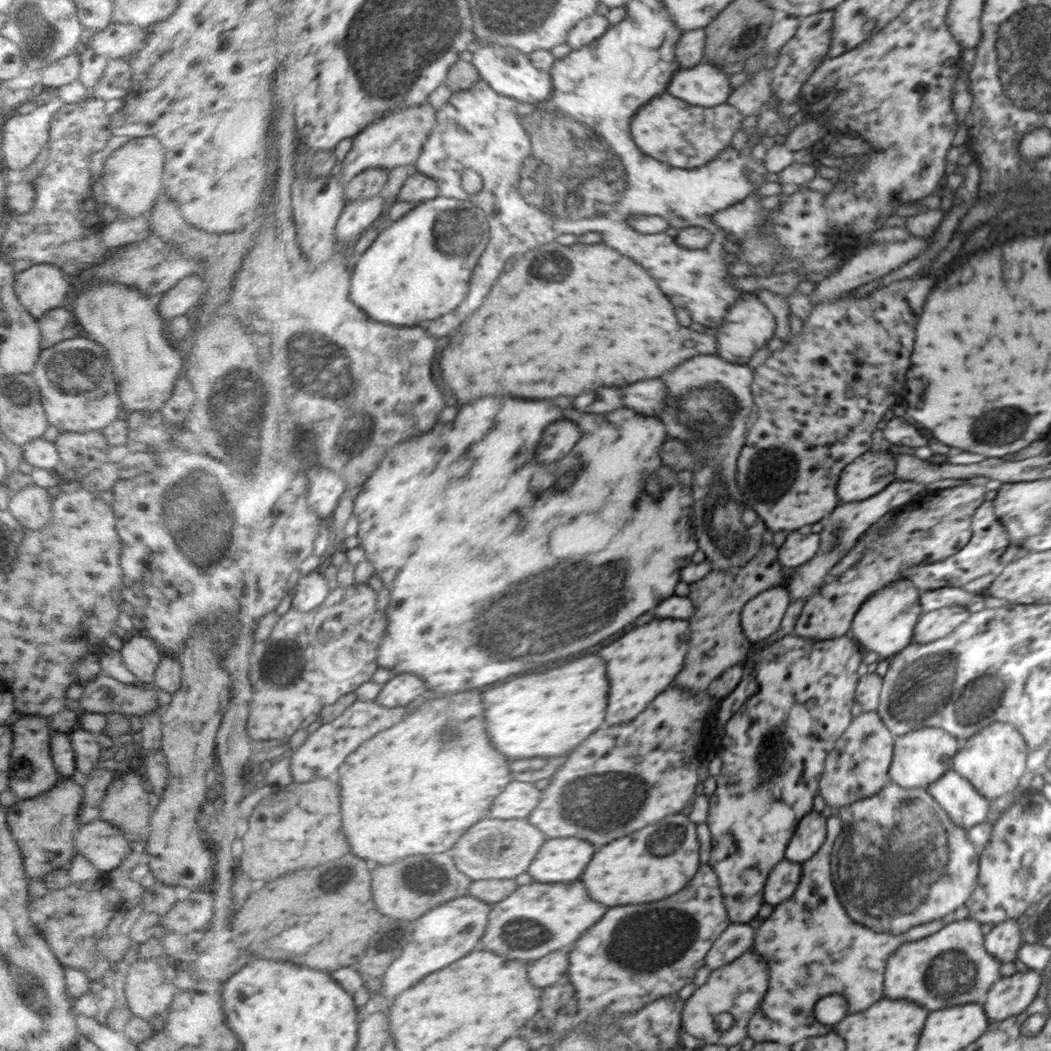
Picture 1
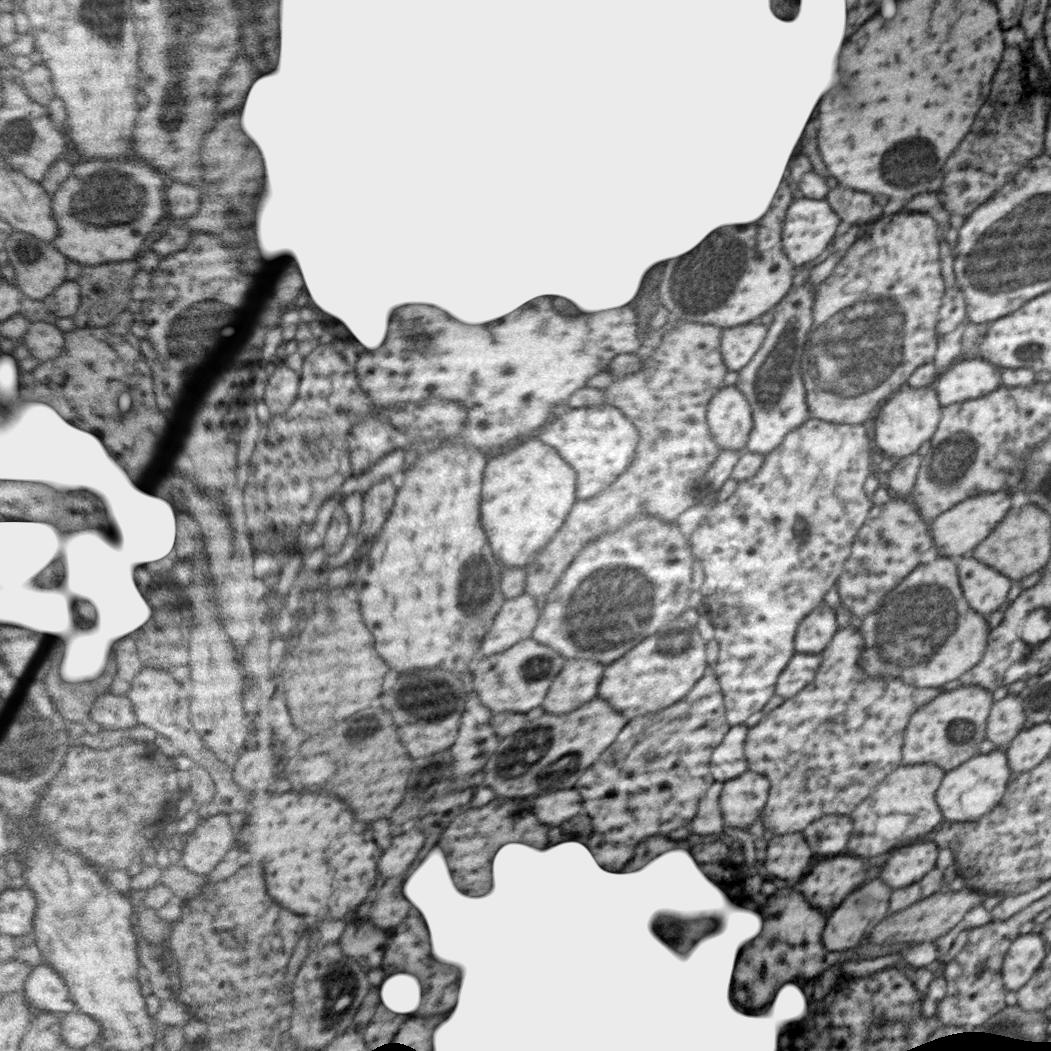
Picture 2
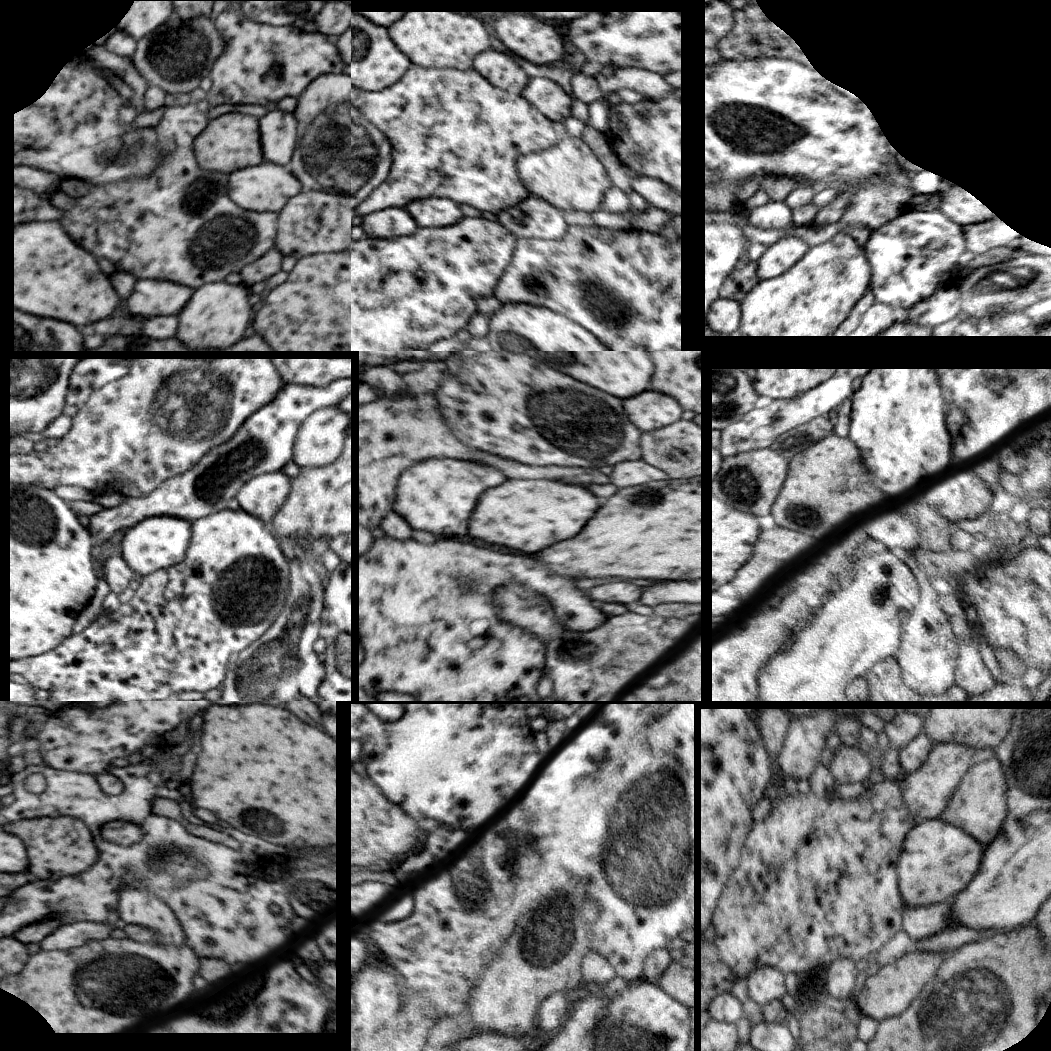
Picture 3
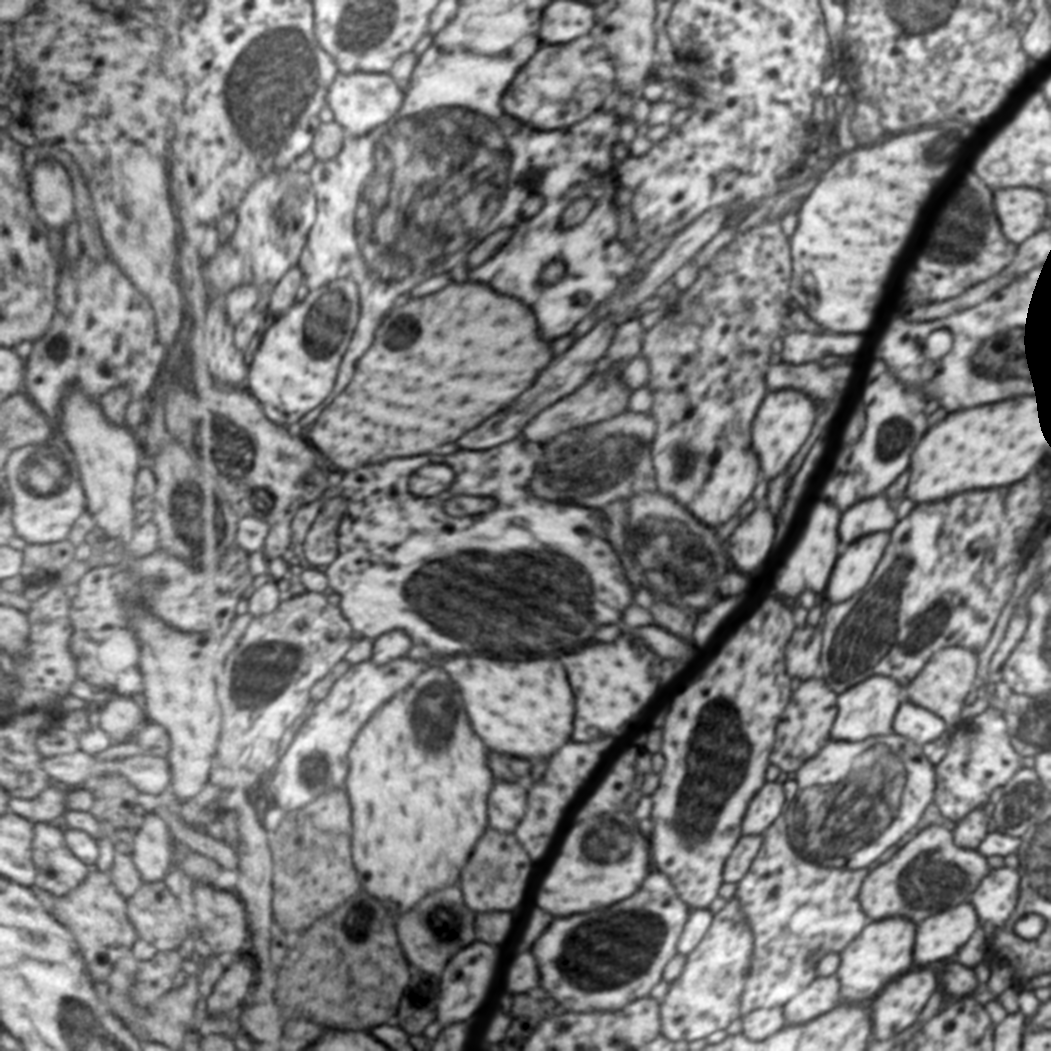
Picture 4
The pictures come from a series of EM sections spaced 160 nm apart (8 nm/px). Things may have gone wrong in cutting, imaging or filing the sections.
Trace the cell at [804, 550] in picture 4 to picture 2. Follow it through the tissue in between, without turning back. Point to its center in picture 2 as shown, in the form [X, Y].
[908, 418]

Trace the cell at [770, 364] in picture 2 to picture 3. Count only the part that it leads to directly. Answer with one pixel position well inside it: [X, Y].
[267, 439]

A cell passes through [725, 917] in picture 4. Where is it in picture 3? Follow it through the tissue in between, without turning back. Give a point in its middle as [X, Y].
[573, 176]

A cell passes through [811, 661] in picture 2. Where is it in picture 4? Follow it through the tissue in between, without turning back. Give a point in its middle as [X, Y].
[743, 855]

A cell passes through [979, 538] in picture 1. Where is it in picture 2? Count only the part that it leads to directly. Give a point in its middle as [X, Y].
[952, 311]

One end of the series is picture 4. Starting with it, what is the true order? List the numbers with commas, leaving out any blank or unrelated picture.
4, 1, 3, 2

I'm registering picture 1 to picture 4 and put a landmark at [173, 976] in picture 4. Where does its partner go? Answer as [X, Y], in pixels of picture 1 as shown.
[113, 905]

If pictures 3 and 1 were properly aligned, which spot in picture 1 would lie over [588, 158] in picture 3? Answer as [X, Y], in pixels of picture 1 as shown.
[717, 1039]

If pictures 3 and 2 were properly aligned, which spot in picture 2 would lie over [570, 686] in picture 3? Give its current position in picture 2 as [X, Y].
[323, 374]

